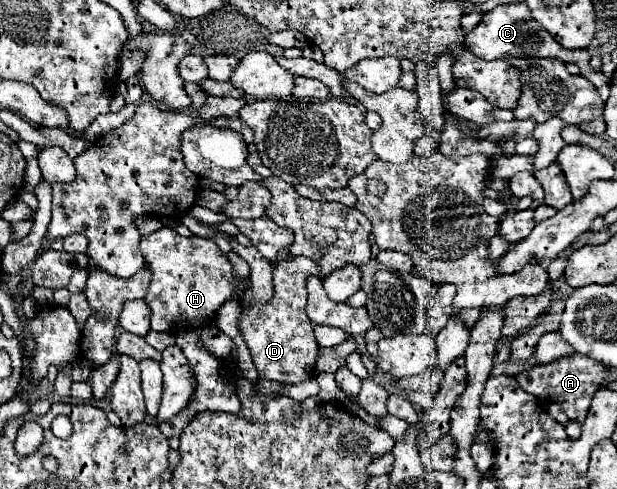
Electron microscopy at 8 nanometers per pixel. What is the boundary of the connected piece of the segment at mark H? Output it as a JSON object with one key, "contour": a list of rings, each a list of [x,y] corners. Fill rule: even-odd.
{"contour":[[[167,226],[141,238],[141,254],[143,254],[149,270],[153,270],[153,282],[149,282],[145,302],[151,308],[151,328],[159,330],[159,332],[169,332],[173,336],[179,336],[185,332],[185,328],[205,326],[207,322],[211,322],[215,318],[225,300],[232,297],[241,299],[243,290],[249,286],[249,277],[239,280],[234,273],[231,273],[233,272],[231,263],[221,254],[219,246],[213,240],[199,238],[199,236],[183,238]]]}

